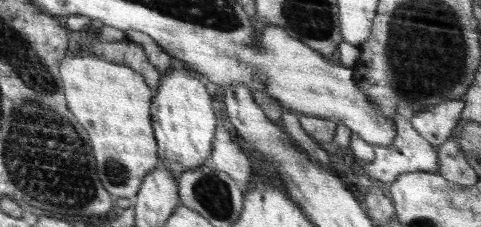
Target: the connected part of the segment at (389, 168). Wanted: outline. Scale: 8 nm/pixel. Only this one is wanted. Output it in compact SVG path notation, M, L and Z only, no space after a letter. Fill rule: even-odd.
M396 114L394 120L396 126L396 135L394 141L389 146L372 145L374 152L373 161L354 161L354 170L356 173L390 184L403 173L415 171L435 172L438 169L438 152L425 140L412 126L410 119L406 116Z

